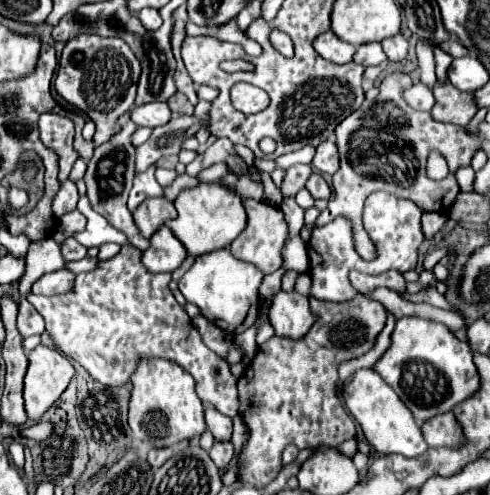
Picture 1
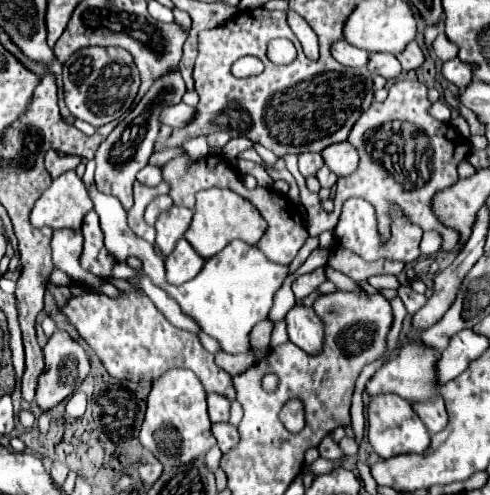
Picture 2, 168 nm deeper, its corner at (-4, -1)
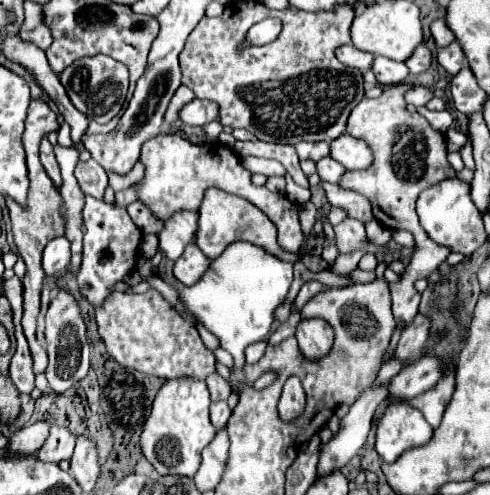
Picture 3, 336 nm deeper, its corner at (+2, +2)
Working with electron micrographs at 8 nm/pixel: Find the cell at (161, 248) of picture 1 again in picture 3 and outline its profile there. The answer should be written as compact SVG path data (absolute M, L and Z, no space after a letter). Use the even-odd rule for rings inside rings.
M192 243L188 245L188 251L184 251L184 255L176 261L174 275L180 283L190 287L206 273L208 267L210 267L210 259Z

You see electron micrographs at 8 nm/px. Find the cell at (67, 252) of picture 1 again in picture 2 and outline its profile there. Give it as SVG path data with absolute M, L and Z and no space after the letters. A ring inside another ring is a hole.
M90 210L84 216L82 234L84 234L84 250L82 250L82 256L80 256L80 266L84 270L96 274L96 276L110 274L114 258L104 248L102 230L100 230L100 224L98 224L98 214L94 210Z

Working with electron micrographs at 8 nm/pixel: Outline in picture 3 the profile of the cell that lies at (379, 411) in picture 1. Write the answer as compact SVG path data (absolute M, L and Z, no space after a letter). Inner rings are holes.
M390 403L384 411L384 415L378 421L378 433L376 433L376 451L386 463L394 463L404 451L426 445L434 435L434 429L426 423L424 415L410 407L408 403Z

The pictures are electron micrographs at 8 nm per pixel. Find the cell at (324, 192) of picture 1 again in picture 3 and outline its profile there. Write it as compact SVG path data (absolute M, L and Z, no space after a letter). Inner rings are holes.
M324 157L324 159L320 159L320 161L316 163L316 167L318 167L318 175L320 175L320 179L330 181L330 183L338 183L338 181L342 179L342 175L346 173L344 165L340 165L340 163L338 163L336 159L332 159L332 157Z

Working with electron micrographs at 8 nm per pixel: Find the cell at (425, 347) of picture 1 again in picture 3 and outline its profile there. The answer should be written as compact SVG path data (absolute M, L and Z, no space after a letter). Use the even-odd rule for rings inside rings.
M386 385L380 387L380 389L370 387L368 391L364 391L364 393L358 397L358 401L356 401L356 403L350 407L350 411L342 417L342 421L340 421L340 431L338 431L336 435L332 435L332 439L320 449L320 461L318 461L318 467L316 467L316 479L326 477L326 475L330 475L330 473L342 469L342 467L360 451L360 447L364 445L364 441L366 441L366 437L368 437L372 417L374 417L374 413L376 413L376 409L382 405L382 401L386 401L386 397L388 397L388 387L386 387Z

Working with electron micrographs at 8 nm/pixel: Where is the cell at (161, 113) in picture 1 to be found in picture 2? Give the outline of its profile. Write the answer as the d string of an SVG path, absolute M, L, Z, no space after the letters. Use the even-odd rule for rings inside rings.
M180 102L180 104L174 104L174 106L166 106L162 108L158 120L166 126L172 126L172 128L182 128L186 126L186 122L190 122L190 118L194 116L194 108Z

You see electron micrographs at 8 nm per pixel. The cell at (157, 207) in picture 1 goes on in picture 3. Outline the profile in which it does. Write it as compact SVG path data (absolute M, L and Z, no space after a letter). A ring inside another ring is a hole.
M178 211L176 215L172 215L172 219L164 223L164 229L158 235L162 253L172 261L180 259L186 245L194 241L196 229L198 229L198 213Z

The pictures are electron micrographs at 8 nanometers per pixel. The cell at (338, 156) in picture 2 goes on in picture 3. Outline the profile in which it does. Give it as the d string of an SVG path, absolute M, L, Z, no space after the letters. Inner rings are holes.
M340 135L340 139L332 141L332 157L340 163L344 163L344 167L348 171L354 169L366 169L372 165L374 161L374 153L368 147L366 141L356 139L352 135Z

